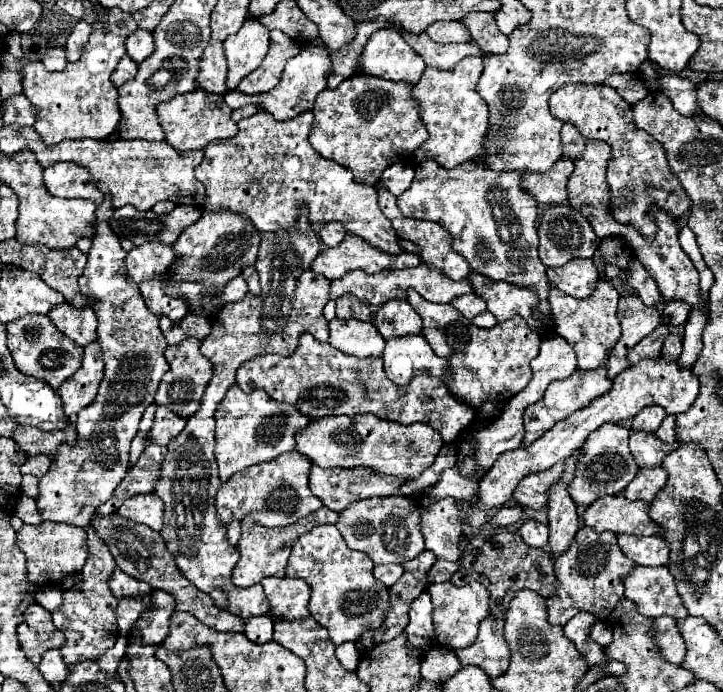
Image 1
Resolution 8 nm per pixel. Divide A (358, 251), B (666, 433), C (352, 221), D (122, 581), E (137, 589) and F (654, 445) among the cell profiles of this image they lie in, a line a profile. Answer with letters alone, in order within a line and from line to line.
A
B
C
D E
F

